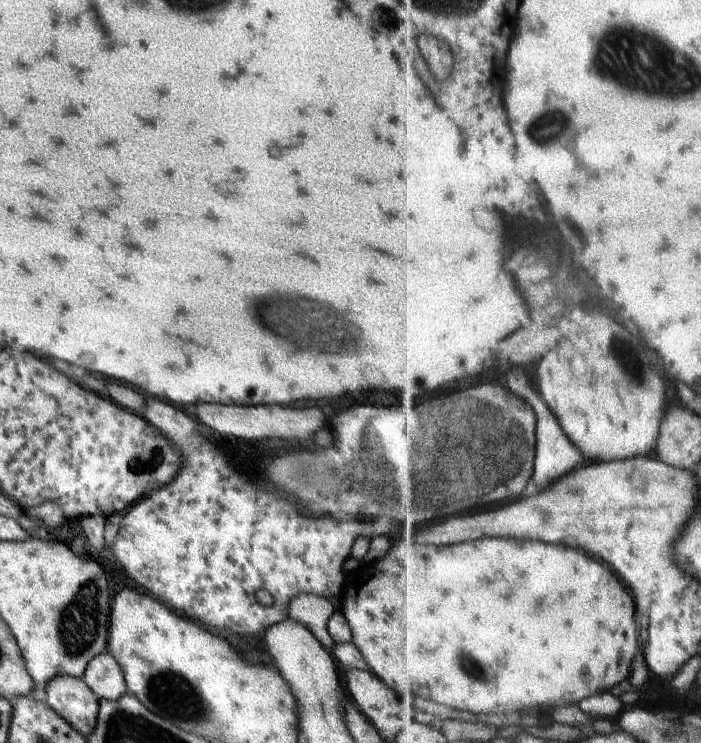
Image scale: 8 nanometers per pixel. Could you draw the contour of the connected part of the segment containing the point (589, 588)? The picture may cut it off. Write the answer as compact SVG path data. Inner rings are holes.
M404 537L381 544L370 560L361 563L356 569L345 574L345 584L340 595L340 611L345 615L350 626L351 641L362 654L369 671L379 680L384 681L402 699L416 699L425 708L436 702L464 712L477 714L510 714L510 712L532 712L544 706L553 709L579 705L590 696L610 692L632 674L634 660L640 652L638 640L638 620L636 620L636 602L620 578L614 574L608 564L588 556L586 552L552 546L546 542L514 542L518 539L488 538L488 540L470 541L456 546L436 546L412 542Z

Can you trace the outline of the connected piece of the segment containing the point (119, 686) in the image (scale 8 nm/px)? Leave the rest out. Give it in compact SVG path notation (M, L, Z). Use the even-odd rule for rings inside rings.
M107 652L92 658L82 678L98 699L118 701L129 693L118 662Z

